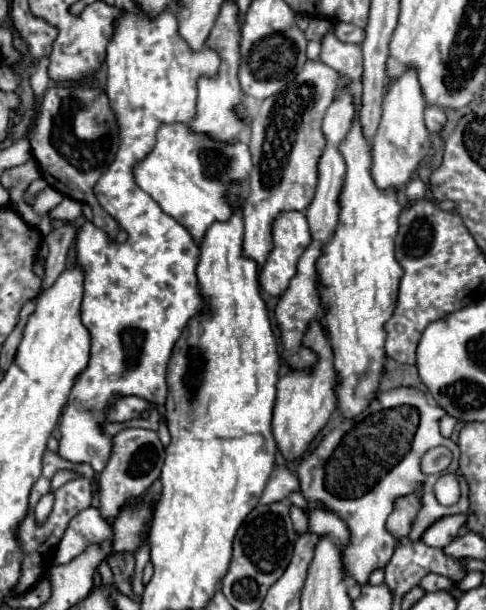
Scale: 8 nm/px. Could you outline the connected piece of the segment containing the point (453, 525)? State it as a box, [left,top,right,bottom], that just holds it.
[422,513,468,547]

